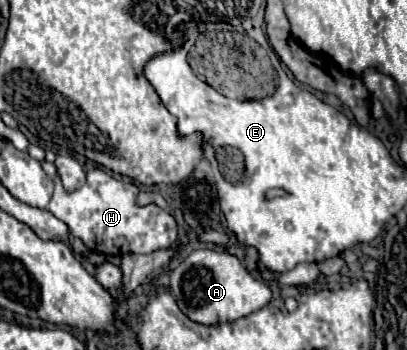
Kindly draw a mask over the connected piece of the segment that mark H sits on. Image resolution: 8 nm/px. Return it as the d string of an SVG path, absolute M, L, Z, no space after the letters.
M42 161L42 169L54 181L54 195L48 203L48 211L60 221L64 221L72 229L72 235L82 239L90 251L102 255L152 253L160 247L170 247L178 239L176 219L154 203L144 207L138 205L136 197L140 189L134 183L124 183L120 179L114 179L106 171L94 167L86 171L86 183L78 191L66 193L62 189L54 163Z

